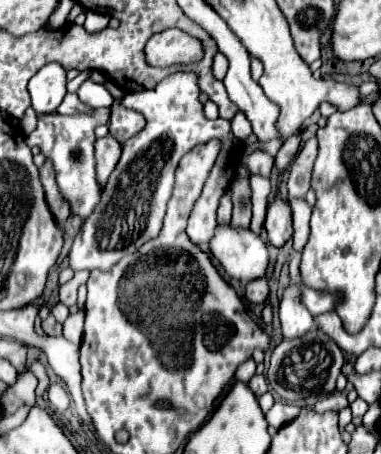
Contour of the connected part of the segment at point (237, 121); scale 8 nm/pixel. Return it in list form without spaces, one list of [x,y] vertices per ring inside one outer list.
[[[236,111],[236,115],[230,119],[232,123],[232,129],[234,129],[234,135],[238,139],[246,139],[250,133],[252,133],[252,127],[250,127],[250,121],[246,119],[244,111]]]

